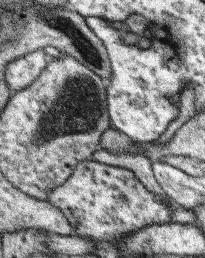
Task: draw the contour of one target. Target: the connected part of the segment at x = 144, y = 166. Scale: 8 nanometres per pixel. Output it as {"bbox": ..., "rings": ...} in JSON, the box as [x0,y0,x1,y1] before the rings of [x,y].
{"bbox":[90,148,174,207],"rings":[[[98,148],[94,154],[90,156],[90,159],[130,170],[130,172],[134,173],[135,176],[139,178],[139,181],[154,193],[158,199],[174,207],[171,204],[170,198],[165,195],[165,192],[160,188],[160,185],[153,177],[151,172],[151,161],[139,154],[139,152],[121,152],[120,154],[112,154],[111,152],[106,152],[104,149]]]}

